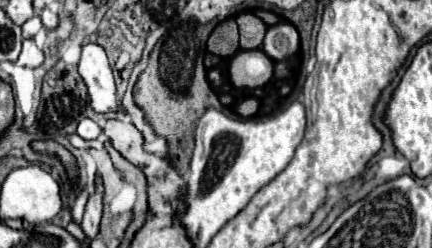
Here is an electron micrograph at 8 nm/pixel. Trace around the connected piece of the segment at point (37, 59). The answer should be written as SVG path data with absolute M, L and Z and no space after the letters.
M26 39L22 41L22 51L18 55L18 65L24 65L24 67L40 67L44 61L44 53L36 47L36 43L32 39Z

